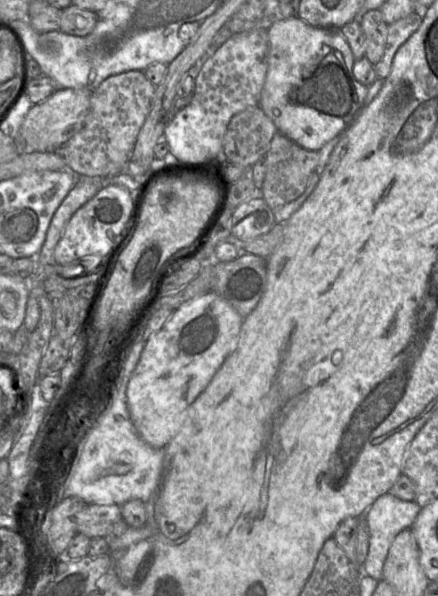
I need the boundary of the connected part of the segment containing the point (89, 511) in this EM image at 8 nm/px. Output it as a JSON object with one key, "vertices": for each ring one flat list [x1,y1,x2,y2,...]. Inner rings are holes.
{"vertices":[[86,505,76,515,77,533,88,538,105,537,110,527,122,519,118,505]]}

